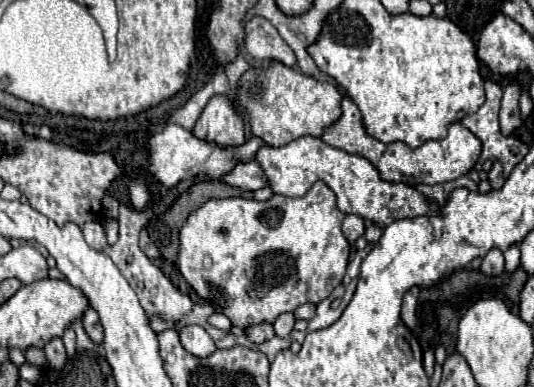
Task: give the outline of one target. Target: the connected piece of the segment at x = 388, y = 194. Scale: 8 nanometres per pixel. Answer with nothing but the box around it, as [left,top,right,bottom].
[254,137,438,227]

